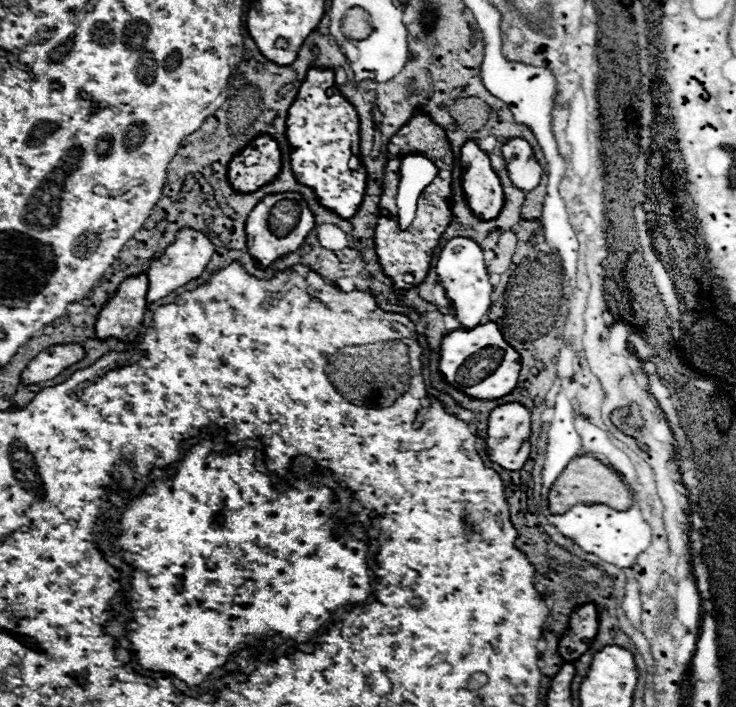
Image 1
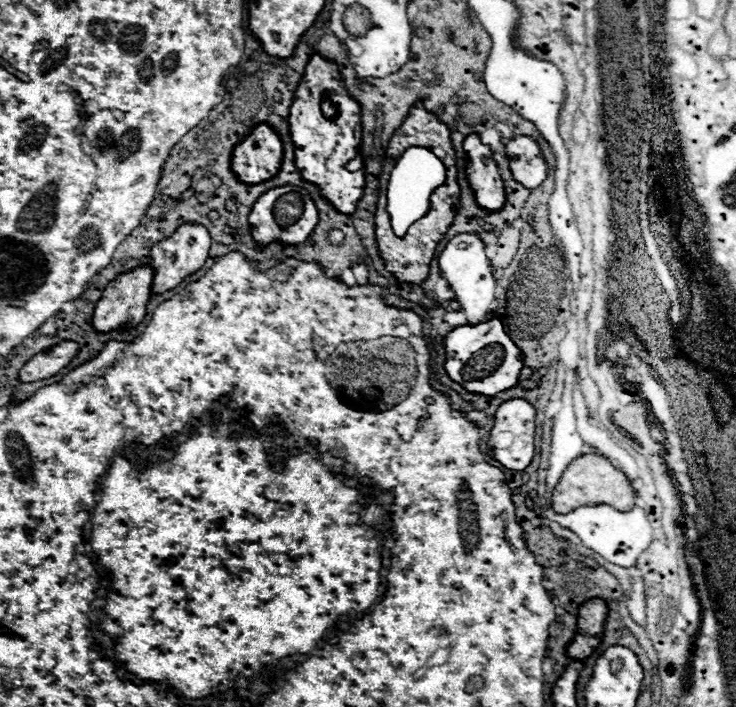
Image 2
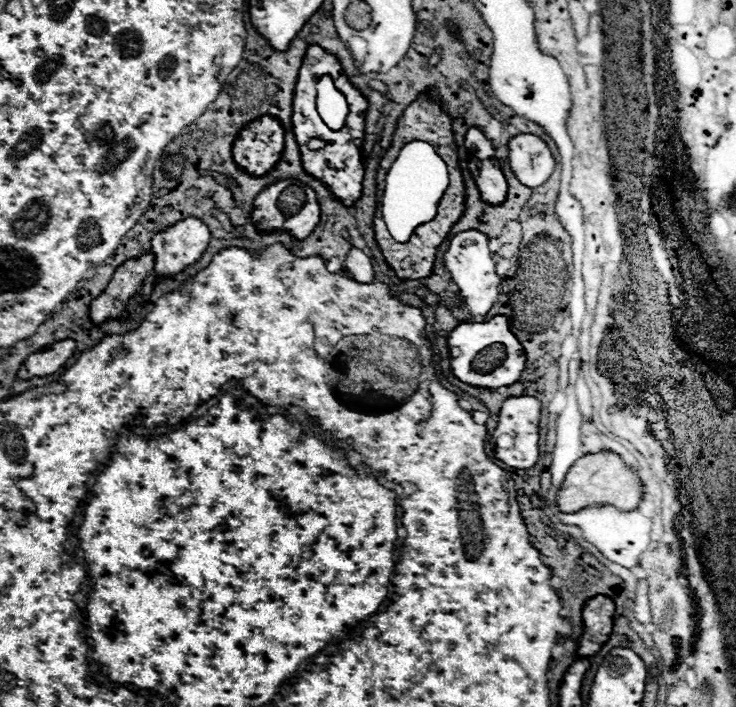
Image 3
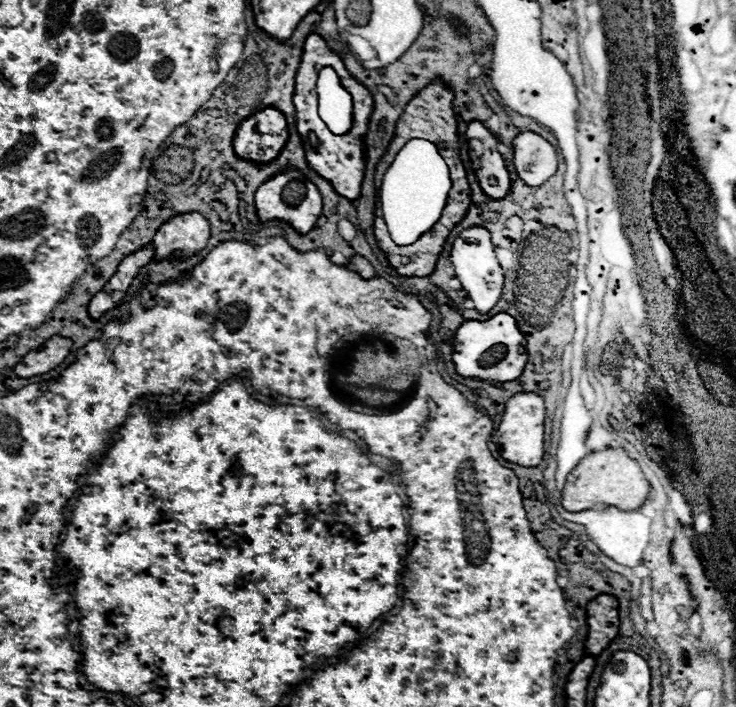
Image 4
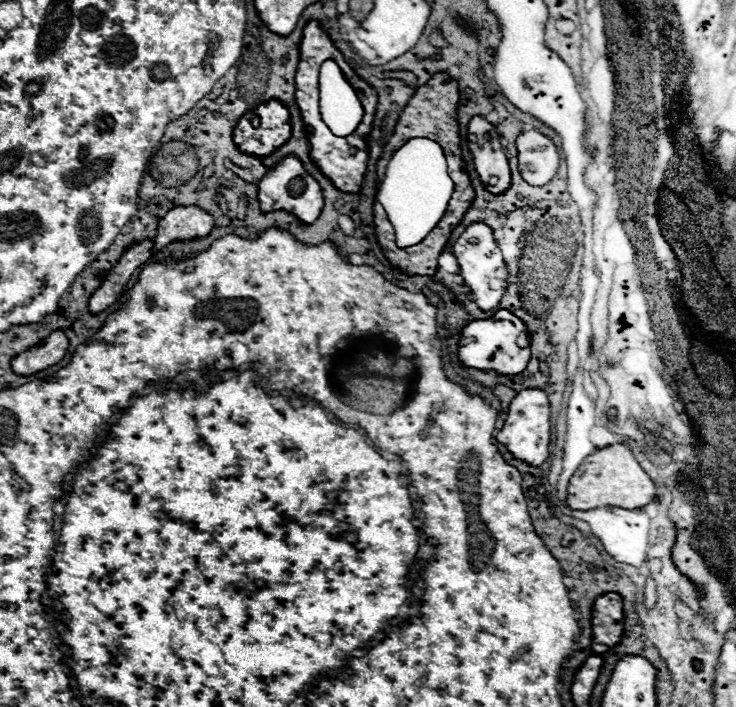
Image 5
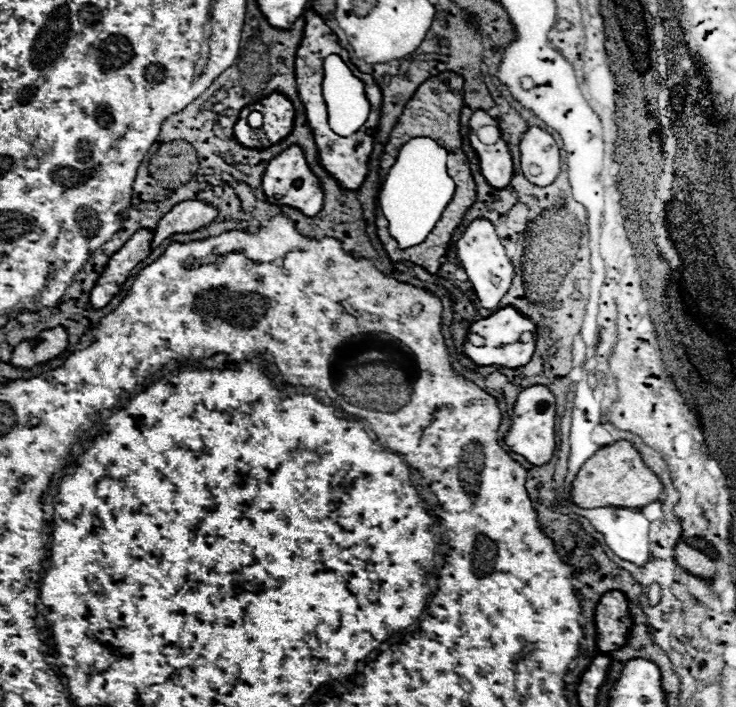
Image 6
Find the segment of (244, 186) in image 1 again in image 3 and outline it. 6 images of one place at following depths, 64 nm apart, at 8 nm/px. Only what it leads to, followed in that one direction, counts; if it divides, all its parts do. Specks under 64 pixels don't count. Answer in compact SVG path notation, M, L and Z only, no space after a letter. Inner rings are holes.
M260 116L242 128L232 154L234 162L254 176L266 174L280 160L284 150L284 128L274 116Z

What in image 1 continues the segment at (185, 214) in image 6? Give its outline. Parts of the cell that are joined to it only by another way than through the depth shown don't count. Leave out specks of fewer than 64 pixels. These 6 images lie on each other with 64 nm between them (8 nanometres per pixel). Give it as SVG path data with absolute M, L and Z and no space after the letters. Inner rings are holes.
M182 228L178 232L174 244L170 244L162 252L162 256L154 256L154 260L150 264L150 270L148 270L148 282L150 282L148 284L148 300L154 302L158 298L164 298L170 292L174 292L176 288L190 282L192 278L198 278L204 272L212 254L214 254L214 244L210 242L210 238L204 232L194 232L192 228Z

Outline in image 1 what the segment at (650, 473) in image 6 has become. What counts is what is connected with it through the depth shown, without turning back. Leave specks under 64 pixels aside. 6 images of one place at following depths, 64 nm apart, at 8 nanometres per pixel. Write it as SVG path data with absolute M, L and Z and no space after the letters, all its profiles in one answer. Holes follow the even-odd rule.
M578 456L576 460L572 460L564 468L562 476L558 476L554 486L550 488L548 502L550 502L550 512L552 514L564 514L576 504L602 502L602 504L608 504L616 510L626 510L634 504L632 494L630 494L628 486L622 482L622 478L612 468L608 468L600 460L596 460L594 456Z

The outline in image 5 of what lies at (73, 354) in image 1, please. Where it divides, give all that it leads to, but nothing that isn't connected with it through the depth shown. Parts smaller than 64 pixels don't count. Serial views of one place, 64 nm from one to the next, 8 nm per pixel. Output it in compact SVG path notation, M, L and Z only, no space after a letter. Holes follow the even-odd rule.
M52 332L42 340L42 344L36 344L34 348L28 348L26 352L20 352L12 360L12 368L16 374L34 374L38 370L44 370L64 358L68 352L68 338L64 332Z

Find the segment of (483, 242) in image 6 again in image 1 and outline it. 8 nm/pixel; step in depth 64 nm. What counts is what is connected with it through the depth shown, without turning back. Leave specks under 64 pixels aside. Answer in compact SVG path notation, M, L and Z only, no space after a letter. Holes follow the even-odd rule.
M464 236L452 238L446 242L446 246L440 252L436 274L446 288L446 294L456 310L456 316L462 320L462 328L478 326L482 318L488 314L488 308L492 304L492 292L494 292L494 286L490 284L486 264L484 264L484 250L470 238Z

